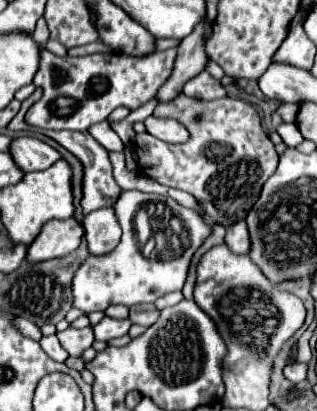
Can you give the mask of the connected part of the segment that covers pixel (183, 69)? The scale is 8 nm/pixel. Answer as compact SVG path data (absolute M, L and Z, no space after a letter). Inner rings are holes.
M204 17L194 27L194 31L180 41L178 59L176 59L176 67L172 71L172 79L168 79L168 83L164 83L164 87L160 87L160 91L158 91L160 101L174 99L176 95L180 95L184 83L204 69L204 65L208 61L208 55L204 51L204 25L206 25L206 21L208 19Z

